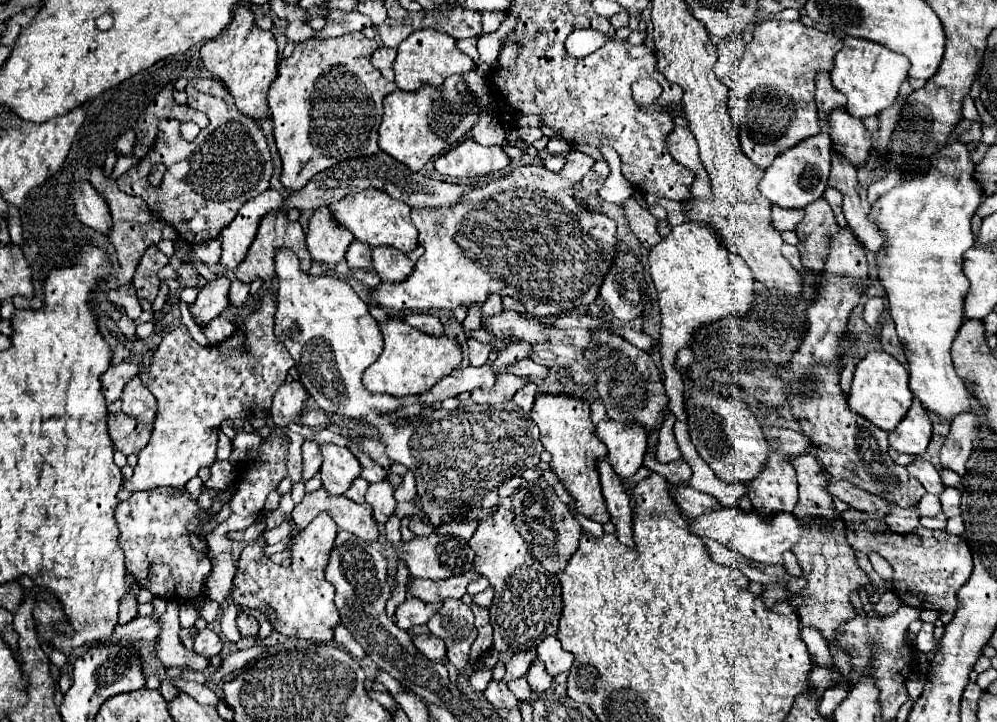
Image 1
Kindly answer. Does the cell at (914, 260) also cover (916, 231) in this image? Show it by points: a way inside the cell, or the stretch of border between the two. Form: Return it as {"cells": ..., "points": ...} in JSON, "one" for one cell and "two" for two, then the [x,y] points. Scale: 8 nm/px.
{"cells":"one","points":[[922,244]]}

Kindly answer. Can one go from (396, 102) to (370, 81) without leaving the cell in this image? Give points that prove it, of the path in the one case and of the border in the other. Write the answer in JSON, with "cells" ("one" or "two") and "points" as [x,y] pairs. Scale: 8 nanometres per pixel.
{"cells":"two","points":[[381,150],[378,145],[378,129],[383,117],[383,102],[397,88]]}

